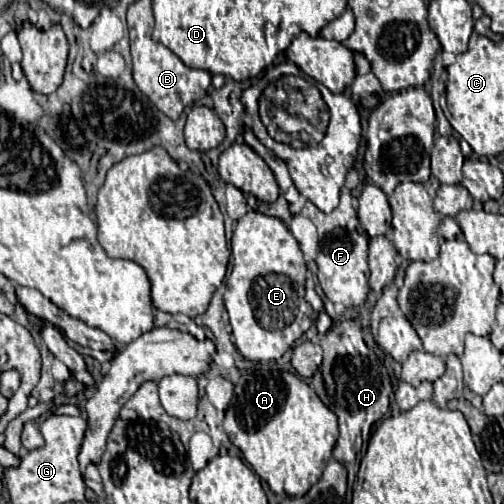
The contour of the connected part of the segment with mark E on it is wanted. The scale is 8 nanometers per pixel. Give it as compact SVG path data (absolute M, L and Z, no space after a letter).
M247 213L231 237L233 271L225 281L225 309L239 353L249 361L279 359L311 325L313 309L305 301L305 259L287 225L277 217Z

